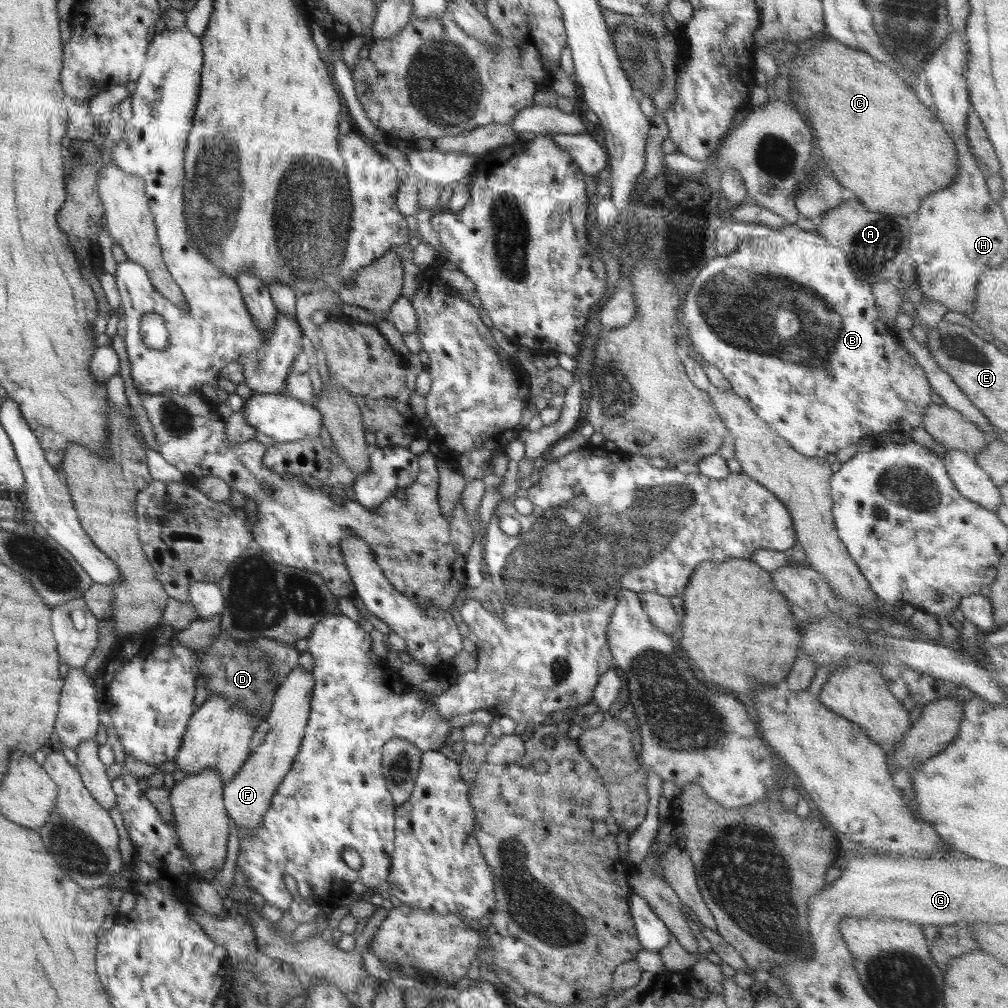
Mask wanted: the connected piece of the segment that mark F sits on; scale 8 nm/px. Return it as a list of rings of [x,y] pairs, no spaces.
[[[299,665],[285,677],[274,695],[271,714],[267,718],[270,729],[263,742],[250,752],[234,779],[224,785],[223,803],[226,812],[234,820],[236,828],[244,829],[250,837],[262,823],[262,815],[270,807],[272,795],[296,760],[309,719],[312,688],[313,674]]]

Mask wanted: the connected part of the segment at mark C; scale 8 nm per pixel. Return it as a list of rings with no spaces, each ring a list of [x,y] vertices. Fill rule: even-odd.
[[[824,38],[808,56],[792,60],[792,80],[814,128],[824,164],[838,184],[852,190],[868,210],[882,210],[912,219],[926,196],[946,189],[957,176],[954,144],[934,112],[918,100],[908,82],[870,54]]]

